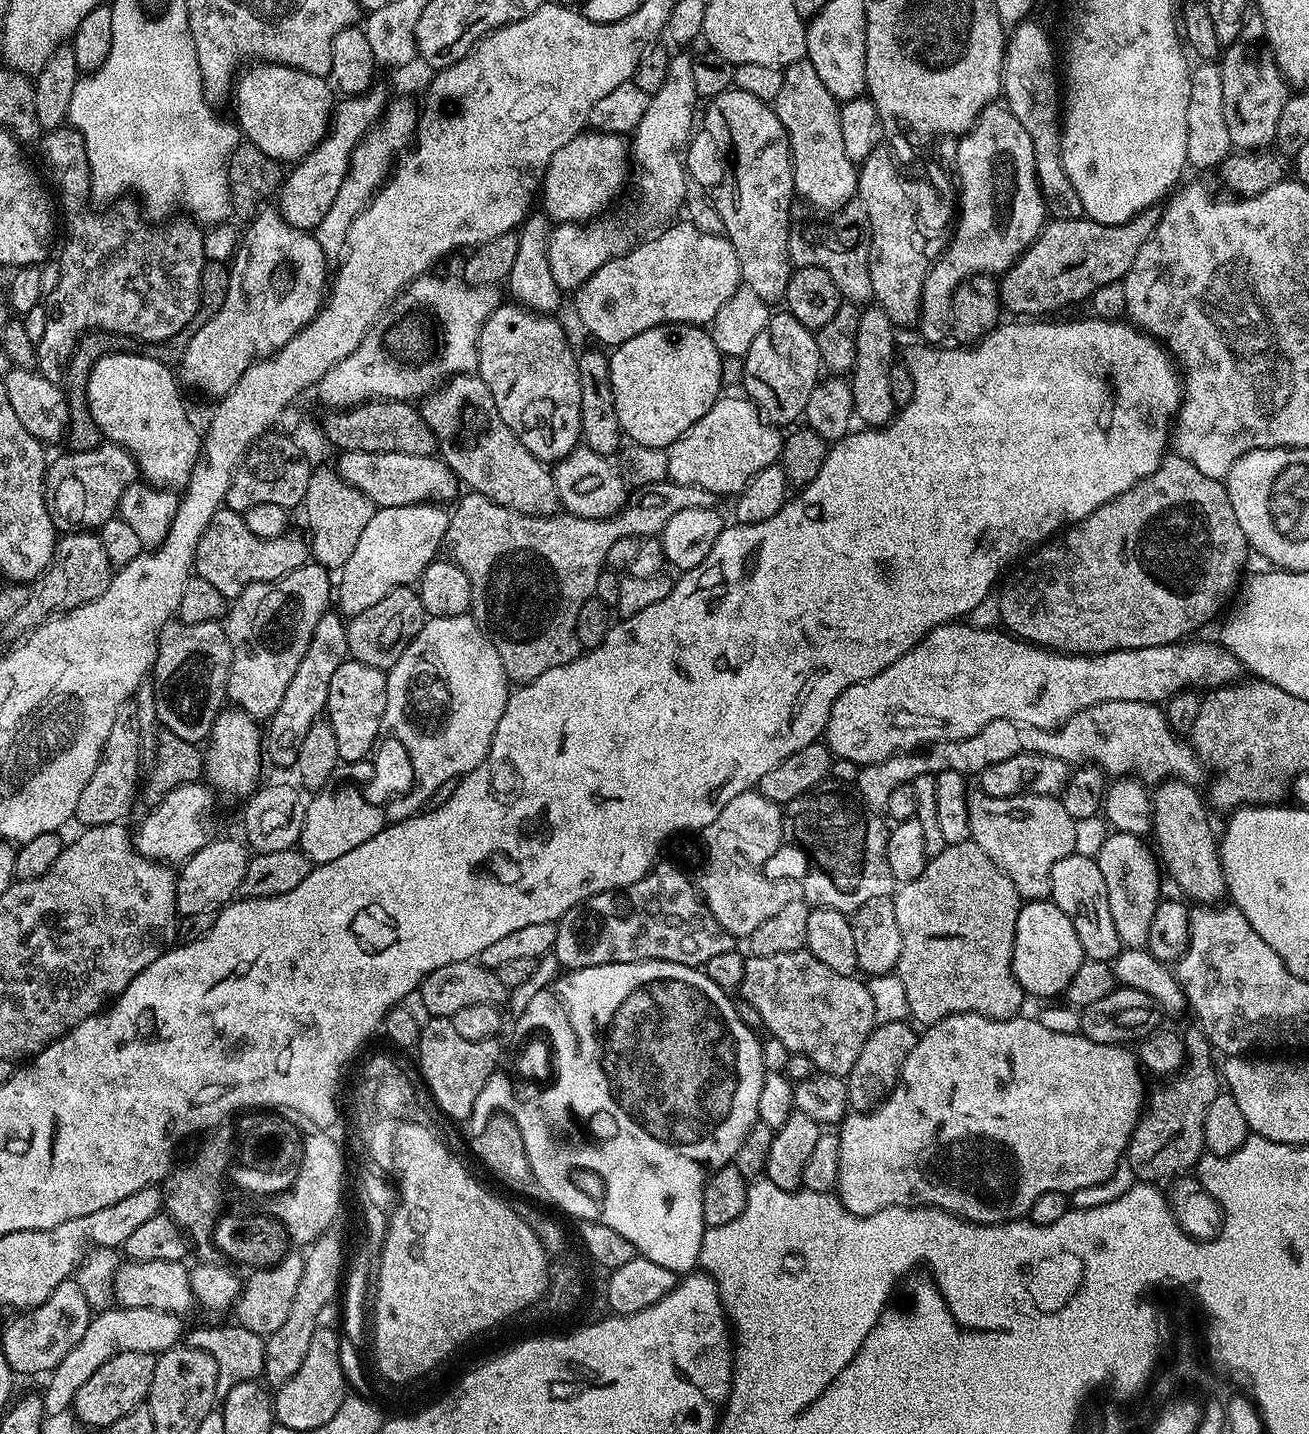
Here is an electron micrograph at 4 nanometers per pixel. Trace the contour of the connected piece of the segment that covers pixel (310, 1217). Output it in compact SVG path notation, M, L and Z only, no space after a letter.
M312 1130L303 1137L303 1156L295 1182L279 1195L273 1195L271 1215L288 1231L293 1245L311 1245L333 1227L340 1212L340 1195L344 1192L344 1160L340 1148L324 1130Z

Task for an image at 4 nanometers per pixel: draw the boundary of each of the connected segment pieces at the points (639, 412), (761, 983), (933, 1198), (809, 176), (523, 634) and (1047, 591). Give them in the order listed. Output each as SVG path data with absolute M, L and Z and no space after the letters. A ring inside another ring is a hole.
M659 324L650 330L642 330L642 334L634 334L634 338L615 345L611 349L608 361L610 362L610 386L614 390L614 410L618 414L621 433L631 443L646 447L667 449L668 445L675 442L679 436L686 434L686 430L690 430L690 426L694 426L694 422L698 422L698 418L702 418L702 414L706 414L706 410L710 410L710 406L714 406L714 402L720 399L722 395L720 384L725 383L724 360L718 346L714 346L711 335L703 327L694 324Z
M807 950L769 956L749 955L744 961L738 992L744 995L741 996L743 1003L755 1006L758 1014L762 1014L767 1035L778 1038L778 1042L782 1042L789 1053L810 1058L821 1072L848 1077L868 1035L878 1024L874 1014L874 998L870 998L867 983L863 979L856 979L855 975L834 974L830 966L818 962L818 958L814 958Z
M959 1012L953 1016L945 1016L943 1020L931 1025L925 1031L928 1032L925 1036L923 1034L917 1039L916 1045L910 1050L910 1054L901 1068L900 1078L893 1091L887 1096L887 1099L881 1101L872 1111L853 1111L840 1121L838 1125L840 1138L840 1145L838 1146L838 1180L834 1192L835 1195L840 1197L842 1206L847 1212L854 1216L873 1216L887 1208L940 1208L942 1211L951 1214L951 1216L956 1216L959 1220L968 1220L972 1224L1009 1224L1011 1220L1027 1217L1029 1215L1027 1212L1035 1206L1036 1200L1042 1199L1043 1196L1048 1196L1051 1192L1080 1192L1083 1188L1096 1188L1099 1184L1104 1184L1111 1178L1112 1171L1119 1164L1121 1167L1128 1150L1128 1143L1132 1137L1132 1131L1136 1129L1136 1124L1140 1121L1140 1113L1143 1112L1146 1103L1146 1088L1144 1092L1144 1077L1146 1076L1142 1071L1140 1061L1137 1059L1137 1053L1118 1044L1095 1044L1093 1040L1086 1038L1083 1034L1054 1034L1054 1030L1046 1030L1046 1026L1042 1026L1039 1019L1036 1018L1032 1018L1032 1020L1020 1019L992 1020L988 1016L979 1016L973 1012Z
M808 59L789 64L783 73L782 90L778 90L774 107L792 148L795 195L816 208L839 210L857 195L858 168L850 158L846 158L838 102L830 90L822 86L818 70L814 70Z
M665 480L660 484L637 487L627 497L627 503L619 512L602 518L584 518L567 514L531 516L515 512L501 504L495 504L481 492L465 491L455 501L448 517L448 528L444 531L445 549L449 548L451 559L470 578L472 607L470 615L487 632L509 681L517 685L529 684L534 678L554 670L554 666L566 666L581 655L582 649L576 637L578 610L582 602L593 599L598 586L598 574L605 571L610 546L618 538L656 538L663 532L666 522L682 510L695 508L716 508L718 497L710 490L698 486L676 484ZM536 596L548 596L541 608L536 608Z
M1168 454L1158 466L1158 470L1154 470L1154 474L1150 474L1145 480L1139 480L1130 490L1118 494L1110 502L1100 506L1096 512L1092 512L1074 525L1065 527L1055 538L1041 544L1015 569L1017 572L1008 581L1003 581L1004 589L1003 584L999 589L1000 620L1005 625L1001 625L1011 635L1027 640L1030 644L1047 646L1065 654L1108 652L1110 642L1116 649L1175 644L1196 634L1191 632L1198 631L1203 624L1210 623L1219 614L1220 607L1235 590L1236 583L1240 580L1240 571L1243 570L1248 556L1250 557L1248 540L1242 534L1242 526L1238 526L1238 518L1234 518L1234 506L1230 506L1227 487L1219 480L1206 478L1206 474L1202 474L1202 470L1198 470L1198 466L1194 466L1186 458Z

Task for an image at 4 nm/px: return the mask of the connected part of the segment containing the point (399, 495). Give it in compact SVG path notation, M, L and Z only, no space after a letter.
M346 452L339 453L340 461L334 464L340 479L351 488L358 489L370 498L377 508L393 508L407 504L455 501L458 481L450 466L435 455L394 454L393 452Z

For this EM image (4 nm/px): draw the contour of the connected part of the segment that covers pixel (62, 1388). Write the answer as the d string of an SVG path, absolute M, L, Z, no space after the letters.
M111 1306L104 1311L97 1311L92 1321L86 1326L86 1334L82 1334L82 1342L58 1362L58 1366L47 1377L48 1389L43 1389L45 1417L60 1416L72 1407L76 1392L86 1384L90 1374L98 1370L117 1352L151 1352L159 1354L167 1348L177 1347L182 1340L179 1315L171 1312L159 1312L149 1308L121 1308Z

